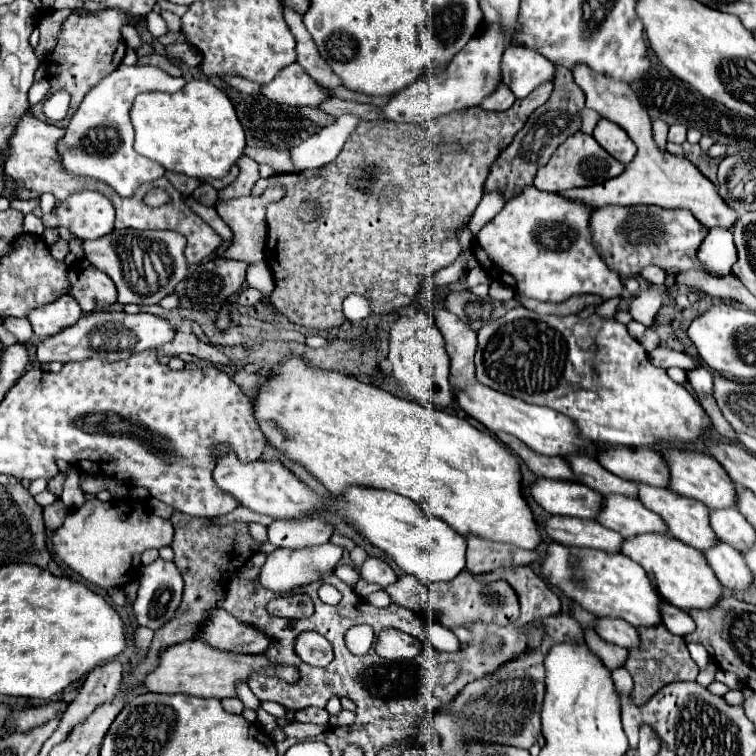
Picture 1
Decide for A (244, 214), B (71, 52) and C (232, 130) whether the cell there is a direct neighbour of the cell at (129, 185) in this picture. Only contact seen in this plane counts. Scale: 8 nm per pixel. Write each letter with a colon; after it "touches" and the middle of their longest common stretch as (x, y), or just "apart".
A: apart
B: touches (89, 90)
C: touches (134, 128)

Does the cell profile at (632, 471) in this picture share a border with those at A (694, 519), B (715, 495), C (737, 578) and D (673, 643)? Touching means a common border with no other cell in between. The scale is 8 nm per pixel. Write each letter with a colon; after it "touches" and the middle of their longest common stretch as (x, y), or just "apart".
A: touches (653, 486)
B: touches (668, 467)
C: apart
D: apart

